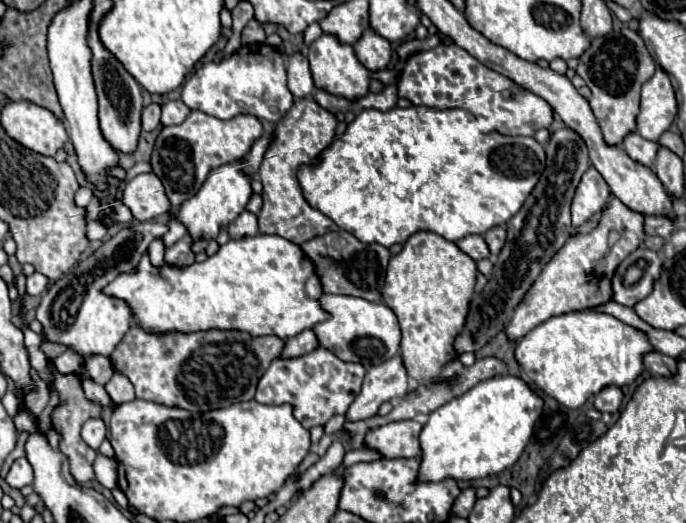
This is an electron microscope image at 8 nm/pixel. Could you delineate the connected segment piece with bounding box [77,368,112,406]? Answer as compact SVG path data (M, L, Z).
M84 368L80 369L82 369L82 371L78 371L77 374L81 377L82 384L84 384L82 386L86 398L102 406L112 406L112 401L110 397L108 397L108 393L106 393L105 388L94 382Z

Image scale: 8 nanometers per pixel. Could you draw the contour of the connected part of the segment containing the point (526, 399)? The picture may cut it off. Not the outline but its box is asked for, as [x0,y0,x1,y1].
[418,375,544,479]

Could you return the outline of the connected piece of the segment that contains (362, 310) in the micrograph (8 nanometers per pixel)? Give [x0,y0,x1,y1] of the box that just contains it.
[312,293,400,365]

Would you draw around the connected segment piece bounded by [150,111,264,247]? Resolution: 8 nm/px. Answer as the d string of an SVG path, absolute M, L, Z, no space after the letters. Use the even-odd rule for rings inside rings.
M192 111L184 123L164 127L156 139L150 165L152 173L160 177L166 197L170 201L170 231L164 235L164 245L170 247L174 245L184 233L184 225L180 225L176 213L180 211L180 205L192 197L192 193L200 191L200 185L206 181L208 173L224 163L232 163L236 159L242 159L254 141L264 133L260 121L252 115L238 115L234 119L222 121L218 117L212 117L204 111Z

